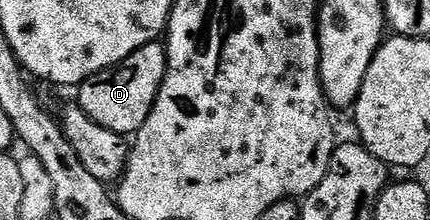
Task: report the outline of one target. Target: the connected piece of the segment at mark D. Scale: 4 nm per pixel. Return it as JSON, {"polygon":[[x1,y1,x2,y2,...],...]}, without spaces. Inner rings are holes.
{"polygon":[[160,41,138,47,122,65,102,71,79,86,80,110,94,123,121,135,134,135,146,123,168,70,168,50]]}

